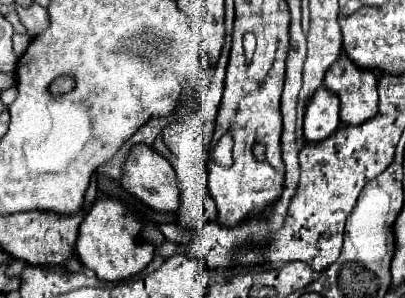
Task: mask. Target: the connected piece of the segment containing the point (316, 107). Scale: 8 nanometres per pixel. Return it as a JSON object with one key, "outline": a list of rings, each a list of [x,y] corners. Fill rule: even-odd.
{"outline":[[[325,87],[317,89],[305,111],[305,139],[311,143],[323,141],[339,127],[339,101]]]}

